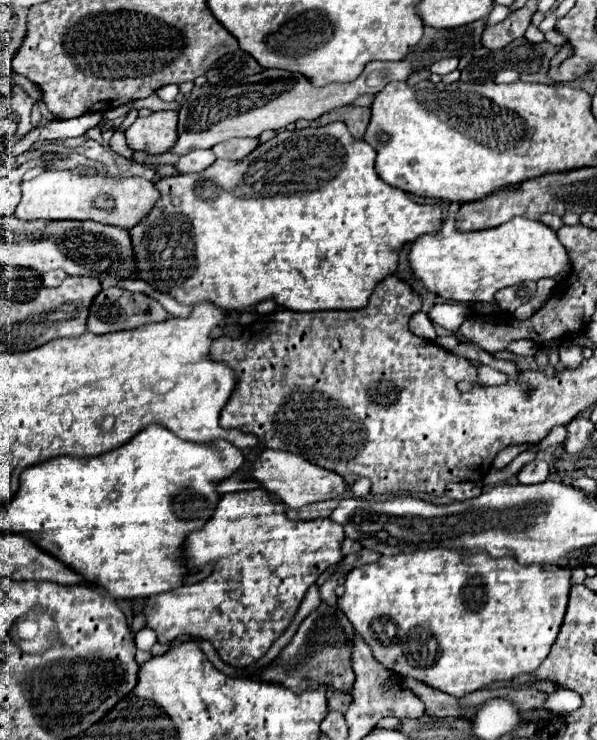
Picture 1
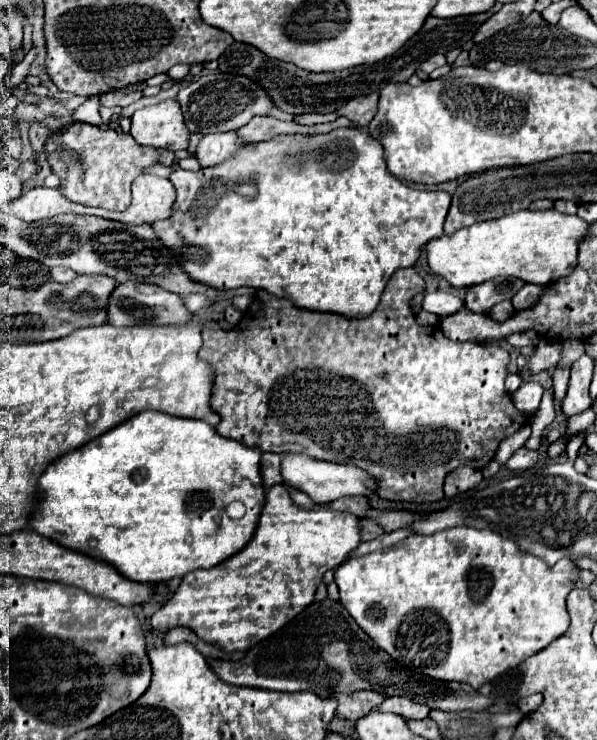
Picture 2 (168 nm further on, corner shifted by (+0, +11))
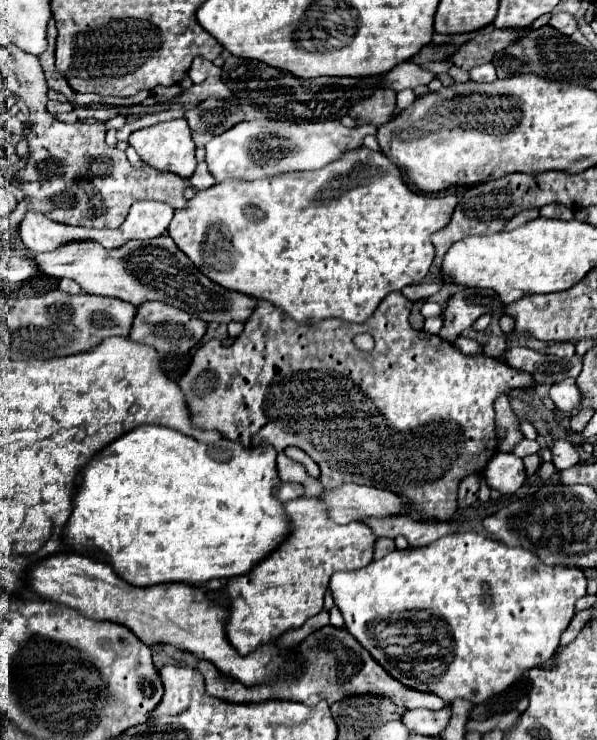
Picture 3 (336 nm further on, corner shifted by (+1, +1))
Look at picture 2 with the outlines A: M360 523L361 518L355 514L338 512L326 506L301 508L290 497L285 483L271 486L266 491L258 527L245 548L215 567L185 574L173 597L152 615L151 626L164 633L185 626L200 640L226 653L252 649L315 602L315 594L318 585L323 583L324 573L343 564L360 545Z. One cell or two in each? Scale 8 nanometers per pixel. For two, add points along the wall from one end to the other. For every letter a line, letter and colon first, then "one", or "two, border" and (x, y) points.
A: one

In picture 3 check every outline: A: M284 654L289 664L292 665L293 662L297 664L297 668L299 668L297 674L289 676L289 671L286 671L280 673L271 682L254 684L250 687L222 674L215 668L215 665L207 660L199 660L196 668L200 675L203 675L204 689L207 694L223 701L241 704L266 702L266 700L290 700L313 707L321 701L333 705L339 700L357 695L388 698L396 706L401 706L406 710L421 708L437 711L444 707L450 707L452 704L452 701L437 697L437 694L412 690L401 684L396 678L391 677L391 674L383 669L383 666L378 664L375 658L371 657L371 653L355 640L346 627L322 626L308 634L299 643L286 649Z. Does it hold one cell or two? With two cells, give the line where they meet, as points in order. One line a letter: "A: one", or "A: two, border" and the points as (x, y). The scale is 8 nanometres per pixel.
A: one

